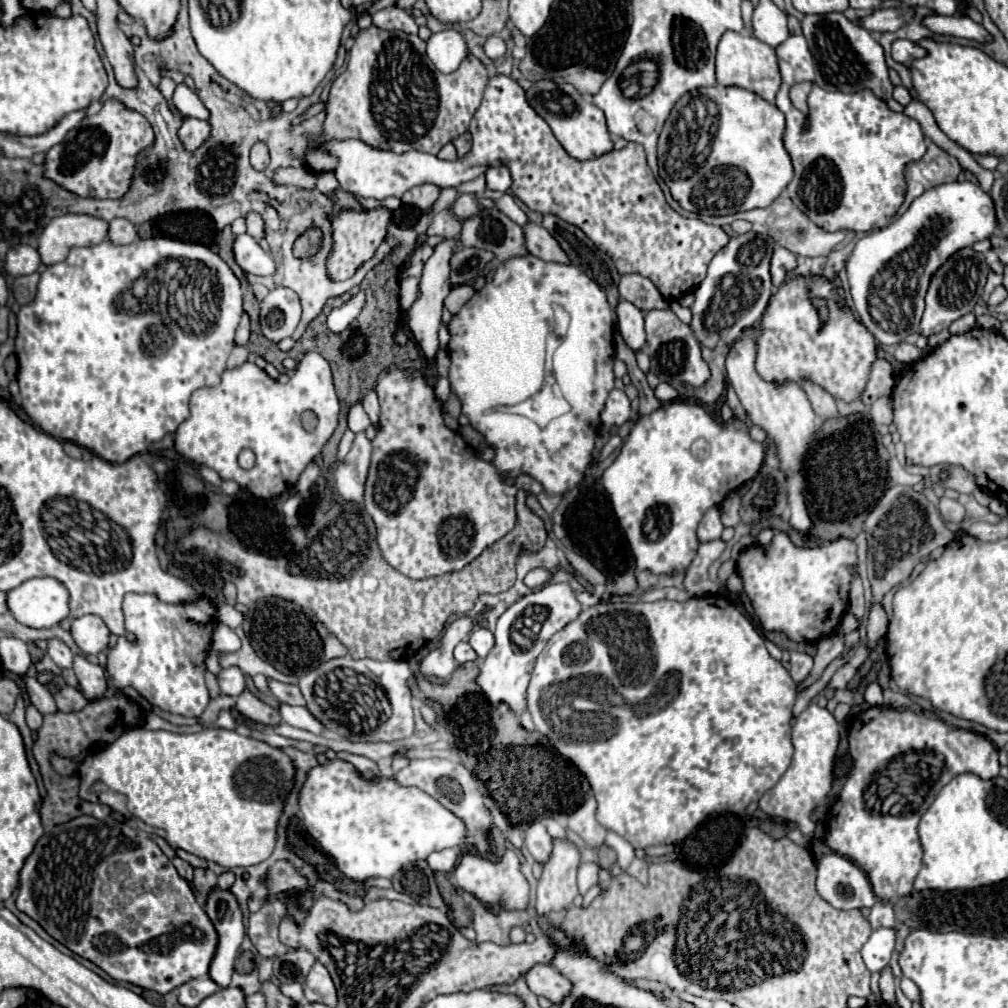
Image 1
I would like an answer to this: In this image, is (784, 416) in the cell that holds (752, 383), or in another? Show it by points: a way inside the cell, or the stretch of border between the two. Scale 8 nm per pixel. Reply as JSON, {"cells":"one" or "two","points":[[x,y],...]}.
{"cells":"one","points":[[762,388],[775,416]]}

